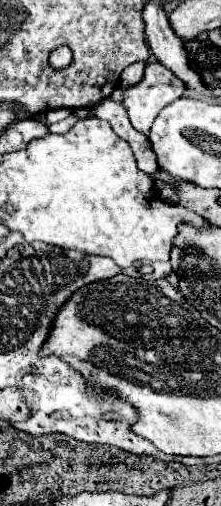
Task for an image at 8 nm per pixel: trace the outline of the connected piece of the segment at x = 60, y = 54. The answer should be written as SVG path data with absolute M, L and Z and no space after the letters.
M58 47L58 49L52 51L52 55L50 55L50 63L52 63L52 67L56 67L56 69L62 69L62 67L70 65L70 61L72 61L72 53L70 53L68 47Z

